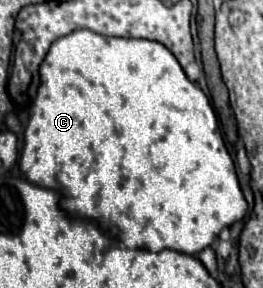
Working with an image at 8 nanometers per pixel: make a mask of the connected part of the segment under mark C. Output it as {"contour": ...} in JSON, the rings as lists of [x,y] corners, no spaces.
{"contour":[[[78,29],[72,31],[66,37],[60,37],[52,43],[48,55],[44,57],[40,65],[40,85],[36,99],[30,107],[30,119],[28,127],[24,131],[24,149],[20,155],[20,169],[26,175],[26,179],[34,185],[42,185],[46,189],[56,189],[64,193],[62,209],[76,215],[90,219],[98,223],[100,227],[116,233],[116,237],[122,241],[124,247],[140,247],[148,251],[162,251],[162,249],[174,249],[186,255],[196,255],[204,247],[208,247],[218,233],[224,227],[230,227],[236,221],[242,221],[246,215],[246,199],[240,191],[234,161],[224,145],[222,131],[216,119],[216,113],[204,95],[204,91],[192,83],[184,69],[180,67],[178,59],[172,55],[168,47],[164,47],[158,41],[150,39],[134,39],[134,37],[104,37],[100,33],[94,33],[90,29]]]}

